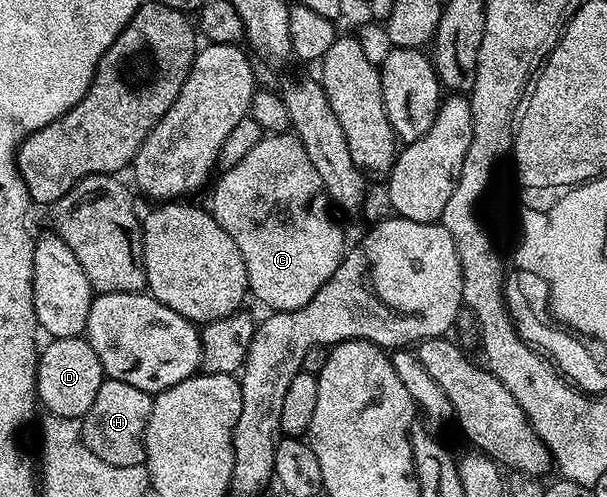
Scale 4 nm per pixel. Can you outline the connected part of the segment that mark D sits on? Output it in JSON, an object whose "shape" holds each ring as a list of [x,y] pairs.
{"shape":[[[84,336],[79,337],[55,337],[48,342],[50,345],[40,350],[37,359],[37,400],[40,408],[46,414],[55,416],[67,416],[82,418],[91,407],[95,394],[99,387],[107,380],[103,367],[99,363],[99,355],[91,351],[88,341]]]}

